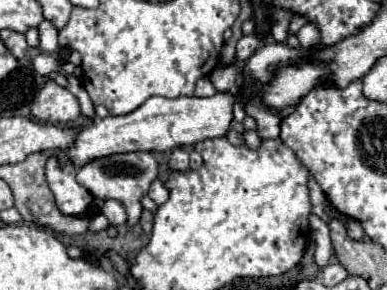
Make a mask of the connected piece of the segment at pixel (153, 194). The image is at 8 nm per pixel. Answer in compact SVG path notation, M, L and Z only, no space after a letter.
M154 180L152 186L150 186L148 196L150 196L156 204L162 204L162 202L166 202L166 198L168 198L168 190L166 190L166 186L164 186L160 180Z

